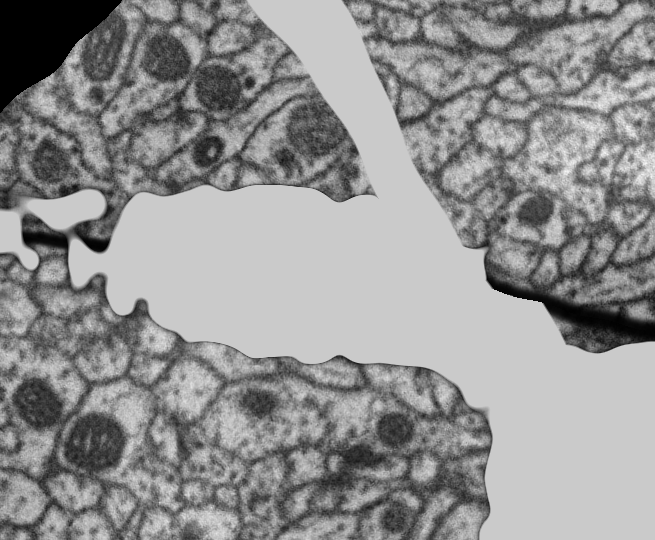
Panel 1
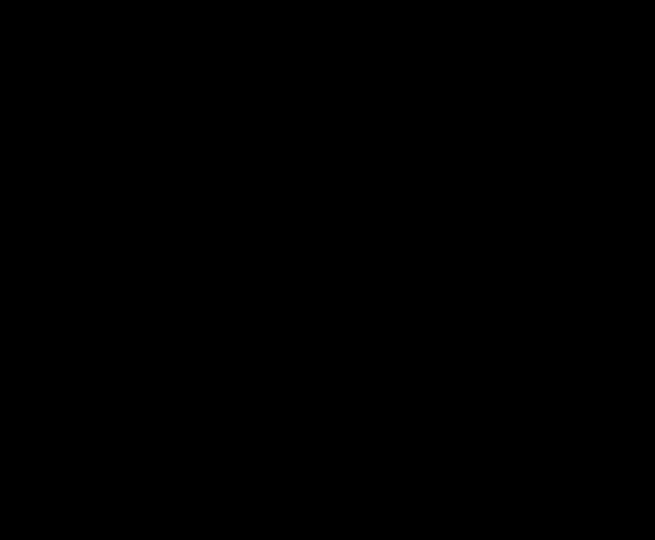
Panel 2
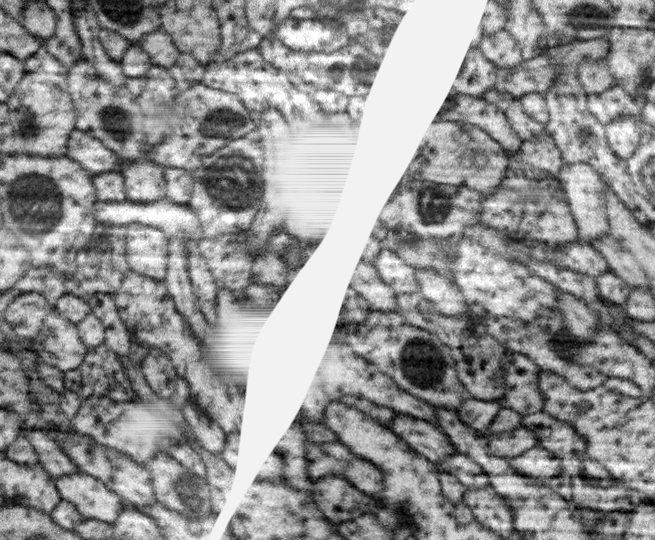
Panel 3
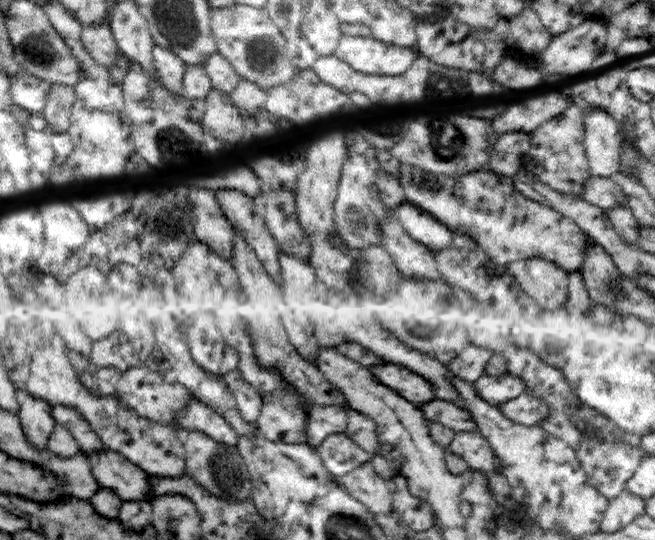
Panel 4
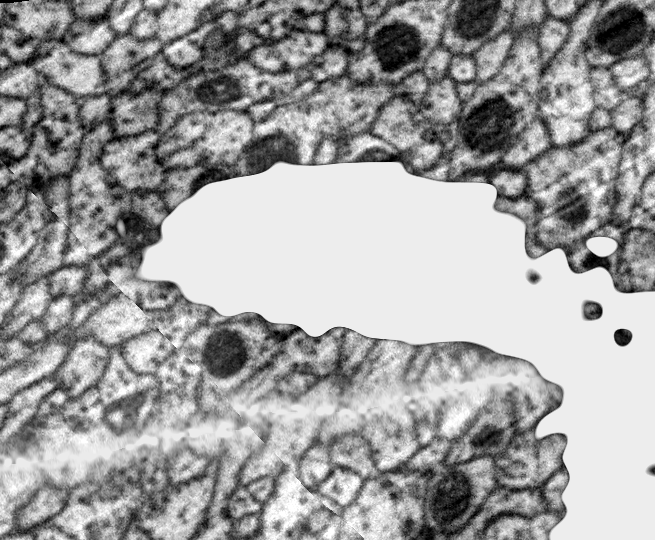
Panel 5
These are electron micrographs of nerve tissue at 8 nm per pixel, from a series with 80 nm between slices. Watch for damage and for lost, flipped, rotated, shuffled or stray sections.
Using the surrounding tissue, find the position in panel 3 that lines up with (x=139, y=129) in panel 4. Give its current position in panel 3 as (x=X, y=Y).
(x=77, y=101)

